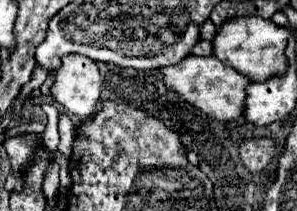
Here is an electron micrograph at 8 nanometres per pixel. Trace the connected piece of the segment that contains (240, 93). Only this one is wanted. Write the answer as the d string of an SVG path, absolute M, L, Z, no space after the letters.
M184 57L180 63L162 67L162 81L168 91L182 97L186 103L194 105L208 117L220 119L220 121L234 121L242 117L242 103L246 99L246 85L248 79L242 79L242 75L234 73L234 69L224 67L222 61L214 57Z

